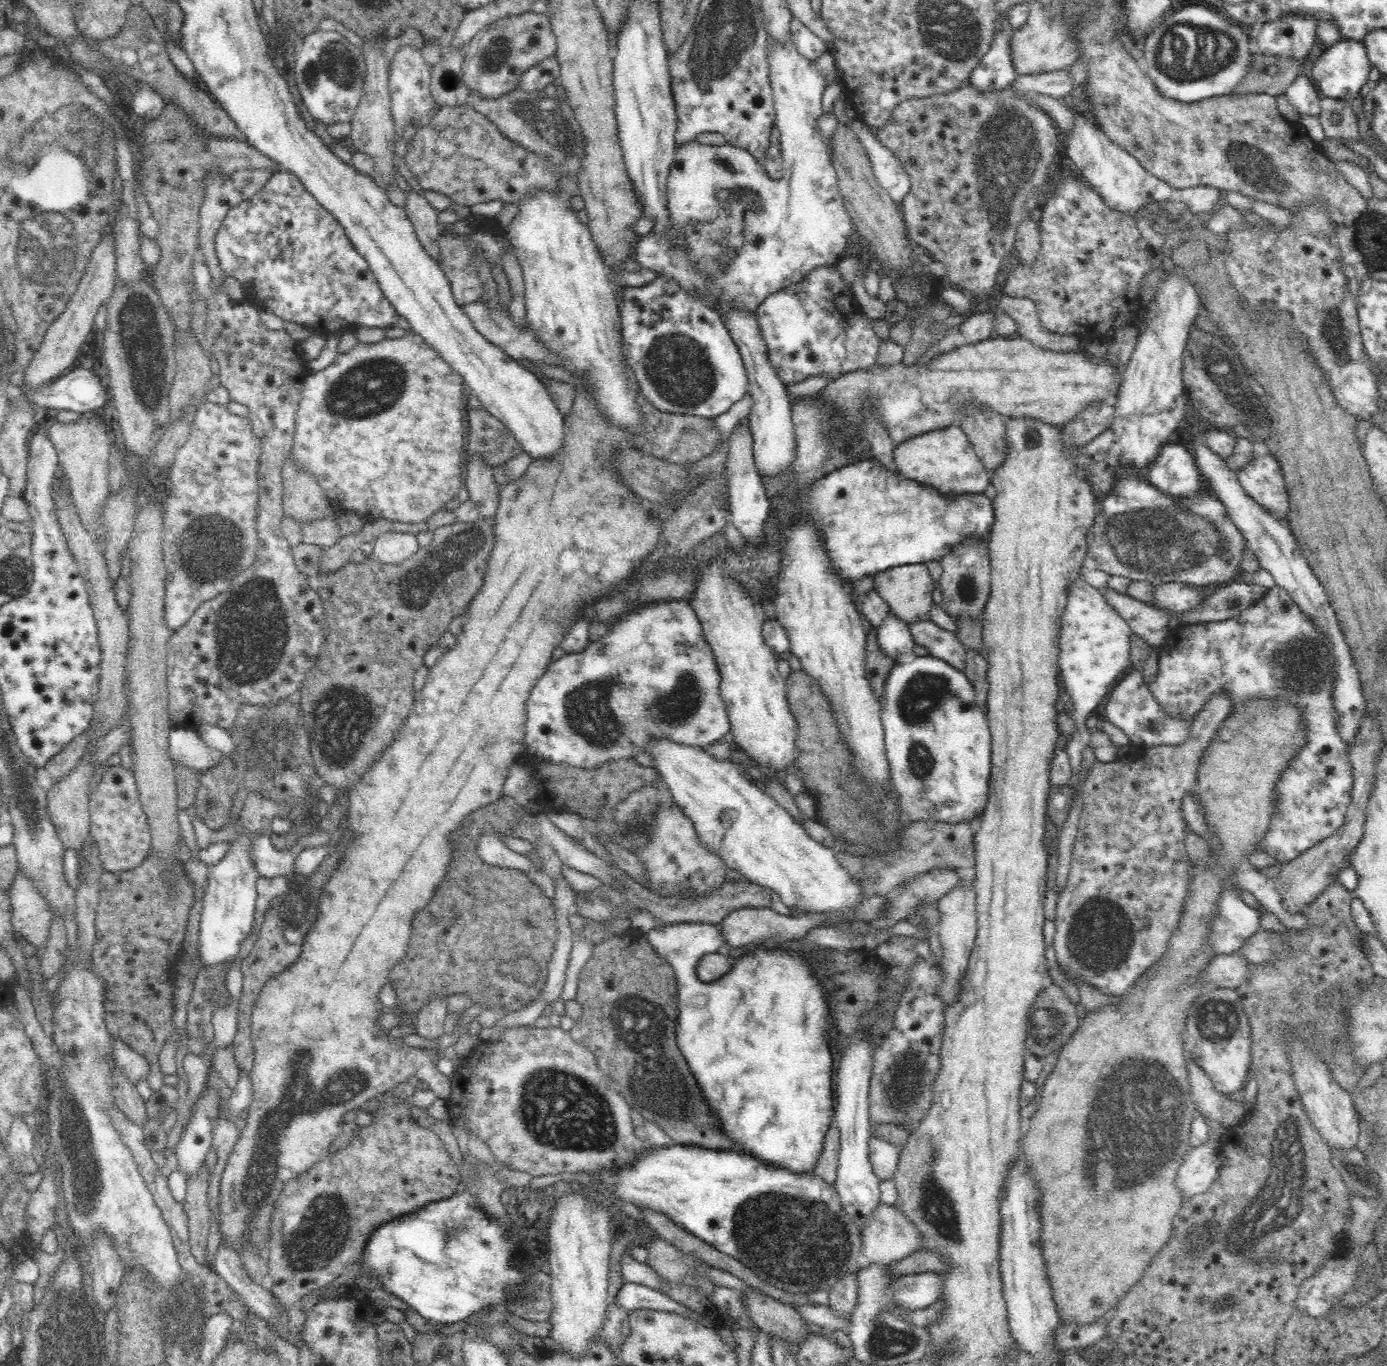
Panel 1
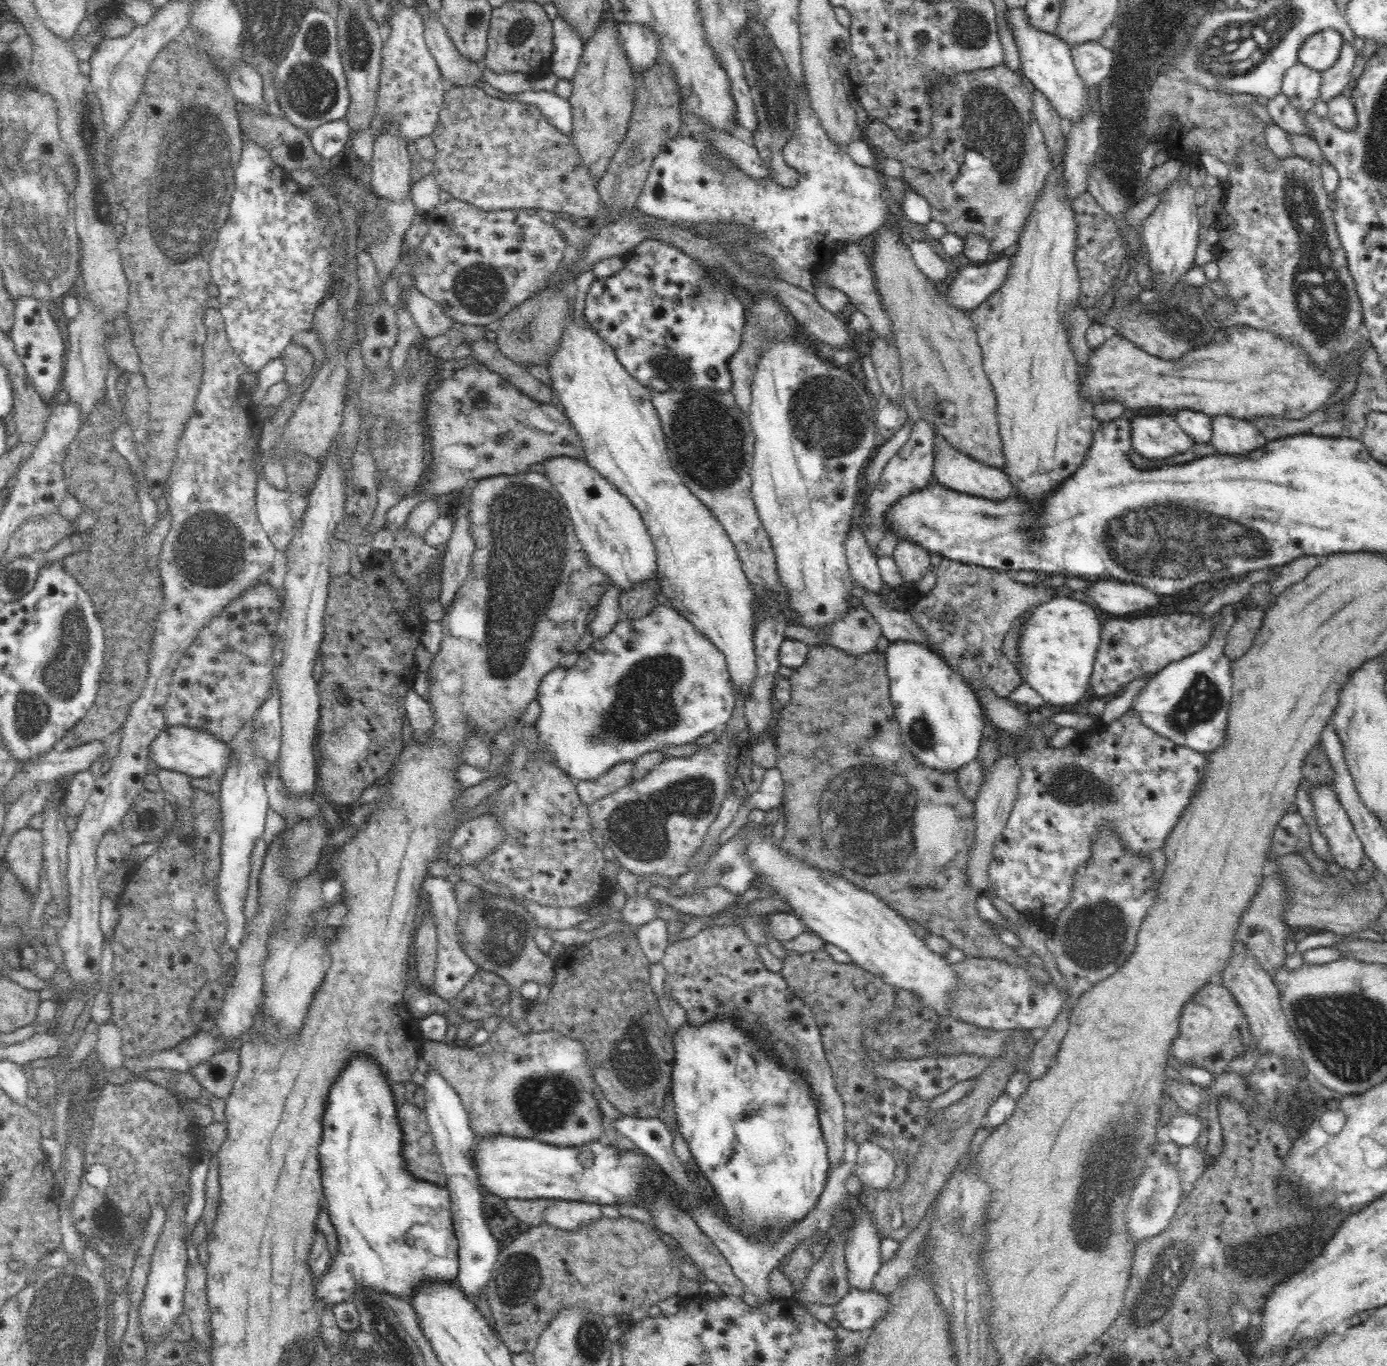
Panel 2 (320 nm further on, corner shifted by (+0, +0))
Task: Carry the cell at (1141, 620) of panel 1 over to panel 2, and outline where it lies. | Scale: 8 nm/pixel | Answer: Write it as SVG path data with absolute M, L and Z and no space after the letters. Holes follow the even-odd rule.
M944 557L936 568L936 581L929 593L914 595L914 605L907 610L915 619L919 628L925 632L934 650L939 650L945 661L960 673L963 681L974 691L980 690L980 686L989 686L998 696L1007 697L1010 692L1016 690L1023 683L1018 669L1010 663L1010 659L1002 651L1002 642L1006 638L1008 630L1018 623L1022 614L1032 612L1043 602L1048 602L1055 596L1062 595L1067 591L1068 584L1058 587L1046 587L1046 585L1025 584L1014 581L1011 574L998 569L986 568L985 566L969 565L956 562Z

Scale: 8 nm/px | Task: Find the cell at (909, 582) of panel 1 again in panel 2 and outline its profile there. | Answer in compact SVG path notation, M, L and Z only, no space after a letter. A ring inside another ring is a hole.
M900 541L896 545L893 557L904 577L904 585L912 588L916 581L921 582L924 574L931 569L930 556L930 551L914 541Z

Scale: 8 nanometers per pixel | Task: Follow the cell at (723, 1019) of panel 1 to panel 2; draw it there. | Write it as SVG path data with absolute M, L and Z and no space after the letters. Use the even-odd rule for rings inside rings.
M718 1018L718 1020L710 1020L706 1024L700 1024L700 1026L692 1026L686 1022L680 1030L673 1032L672 1042L675 1061L671 1078L671 1095L673 1096L673 1110L675 1111L677 1128L687 1142L700 1170L714 1187L714 1192L722 1203L722 1207L730 1219L730 1224L738 1225L750 1233L760 1233L773 1229L780 1231L786 1229L787 1226L800 1223L818 1203L830 1171L827 1144L818 1118L816 1101L810 1092L807 1080L791 1068L788 1070L787 1066L774 1062L774 1058L770 1054L766 1054L750 1036L746 1036L746 1032L735 1026L733 1018Z

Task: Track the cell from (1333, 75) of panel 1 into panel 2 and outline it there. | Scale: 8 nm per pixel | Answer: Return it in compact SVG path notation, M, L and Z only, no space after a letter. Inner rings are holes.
M1331 28L1308 35L1301 44L1298 61L1323 73L1338 60L1343 42L1343 34Z

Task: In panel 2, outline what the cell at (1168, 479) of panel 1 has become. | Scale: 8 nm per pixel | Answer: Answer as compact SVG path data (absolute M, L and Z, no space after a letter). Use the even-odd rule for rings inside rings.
M1164 414L1131 419L1131 446L1144 459L1164 460L1197 446L1175 417Z

